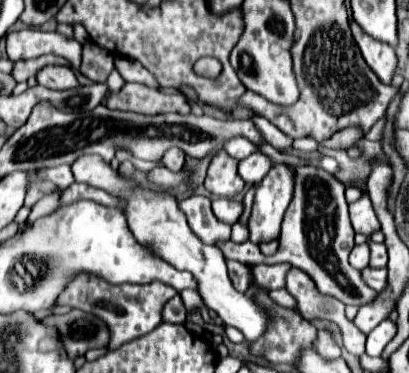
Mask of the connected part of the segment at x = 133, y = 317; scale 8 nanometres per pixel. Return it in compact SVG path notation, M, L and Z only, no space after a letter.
M78 276L76 280L72 280L66 286L66 292L62 292L62 296L58 296L56 304L68 304L72 308L90 312L94 316L98 316L100 320L106 320L110 332L112 332L112 340L108 344L110 350L120 348L122 344L140 338L148 332L152 332L158 324L162 324L162 308L164 304L176 294L174 288L162 284L162 282L150 282L150 284L122 284L122 286L112 286L106 284L104 280L92 278L92 276Z

